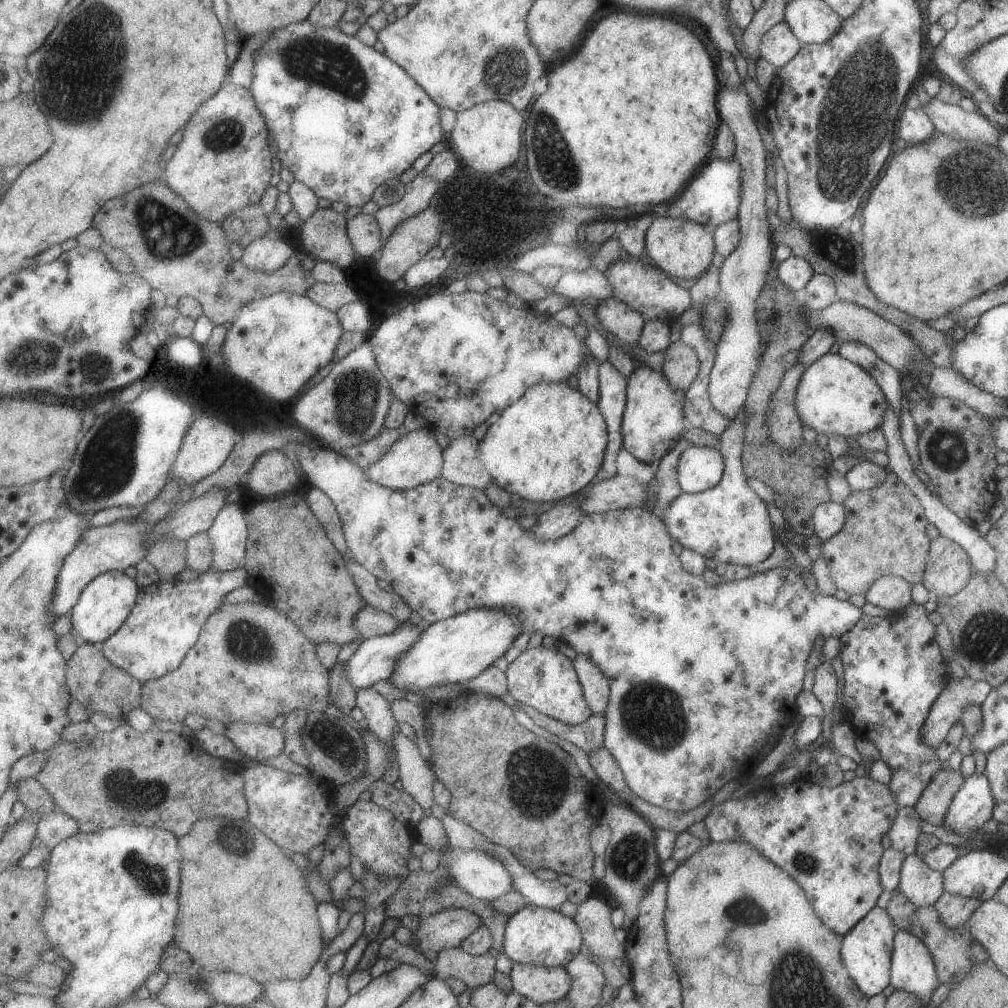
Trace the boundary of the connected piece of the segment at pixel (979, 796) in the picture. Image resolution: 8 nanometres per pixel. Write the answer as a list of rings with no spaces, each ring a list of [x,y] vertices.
[[[971,774],[964,778],[963,784],[953,796],[941,826],[966,836],[991,819],[995,804],[985,774]]]

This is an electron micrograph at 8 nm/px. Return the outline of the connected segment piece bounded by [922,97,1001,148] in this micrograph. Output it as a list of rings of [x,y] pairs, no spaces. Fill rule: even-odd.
[[[936,97],[931,98],[922,110],[935,126],[935,131],[947,138],[998,147],[1001,132],[980,112],[964,112],[958,105],[943,104]]]

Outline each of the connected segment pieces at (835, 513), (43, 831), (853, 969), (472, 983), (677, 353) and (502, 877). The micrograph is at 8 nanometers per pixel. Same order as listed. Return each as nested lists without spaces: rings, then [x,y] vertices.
[[[832,501],[817,504],[813,508],[811,521],[815,538],[819,538],[819,542],[827,541],[843,527],[845,510],[841,503]]]
[[[56,808],[40,818],[38,836],[42,844],[53,849],[67,838],[80,833],[79,825],[80,823],[73,816],[69,816],[62,809]]]
[[[874,907],[852,930],[841,937],[841,964],[851,982],[867,999],[881,993],[889,985],[890,959],[896,930],[886,910]]]
[[[462,947],[444,949],[435,963],[436,975],[440,980],[460,979],[468,988],[475,990],[491,984],[498,971],[497,956],[505,952],[487,952],[483,956],[469,955]]]
[[[681,341],[673,342],[665,350],[663,357],[660,373],[673,390],[684,393],[699,374],[698,359],[693,348]]]
[[[449,846],[441,856],[440,865],[447,866],[456,884],[480,900],[495,901],[515,889],[515,880],[507,866],[482,850]]]

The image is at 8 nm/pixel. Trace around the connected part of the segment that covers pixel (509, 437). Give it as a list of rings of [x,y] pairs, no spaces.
[[[541,382],[500,416],[481,437],[481,456],[494,483],[510,495],[519,495],[533,504],[553,505],[579,494],[594,481],[604,463],[607,424],[597,404],[585,398],[580,389],[569,386],[569,382]]]

